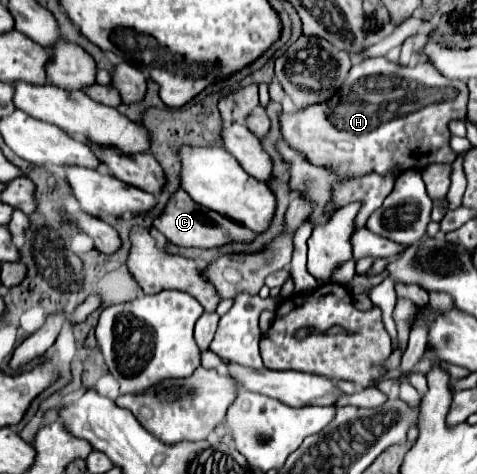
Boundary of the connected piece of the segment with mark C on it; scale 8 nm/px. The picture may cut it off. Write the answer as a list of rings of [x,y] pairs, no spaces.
[[[177,190],[165,212],[153,222],[153,226],[173,244],[187,246],[187,248],[221,248],[225,244],[251,244],[255,240],[255,234],[249,228],[243,228],[241,224],[221,216],[219,212],[213,212],[197,202],[191,200],[191,196],[185,190]]]

